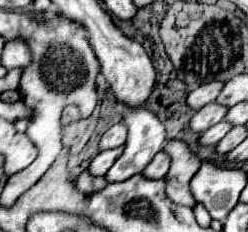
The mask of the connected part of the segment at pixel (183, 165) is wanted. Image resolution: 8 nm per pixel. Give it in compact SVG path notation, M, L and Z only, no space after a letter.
M177 140L167 142L163 150L171 156L169 176L165 178L167 196L175 204L183 204L183 206L193 208L195 198L189 190L189 182L191 182L193 174L197 174L197 166L201 164L201 160L189 150L189 146L185 142L177 142Z

